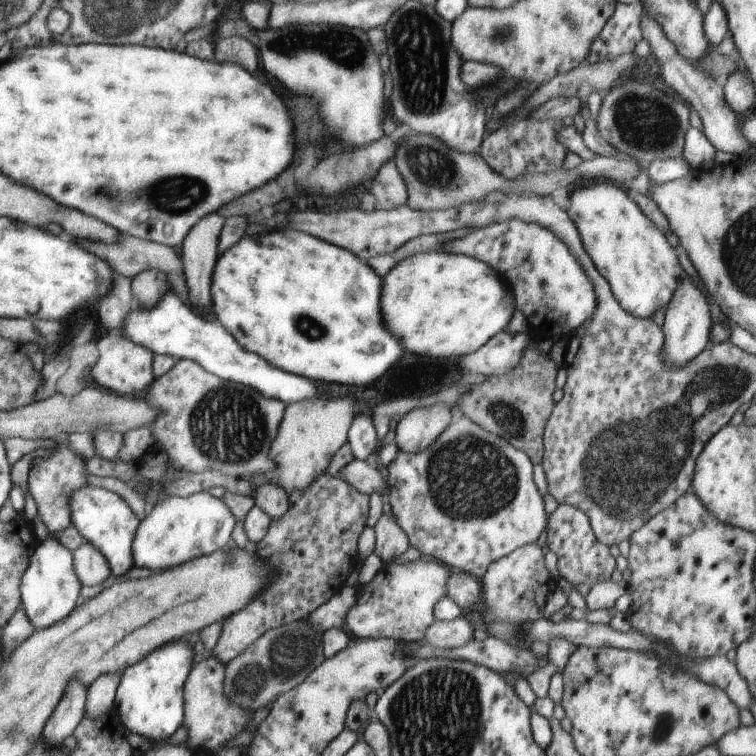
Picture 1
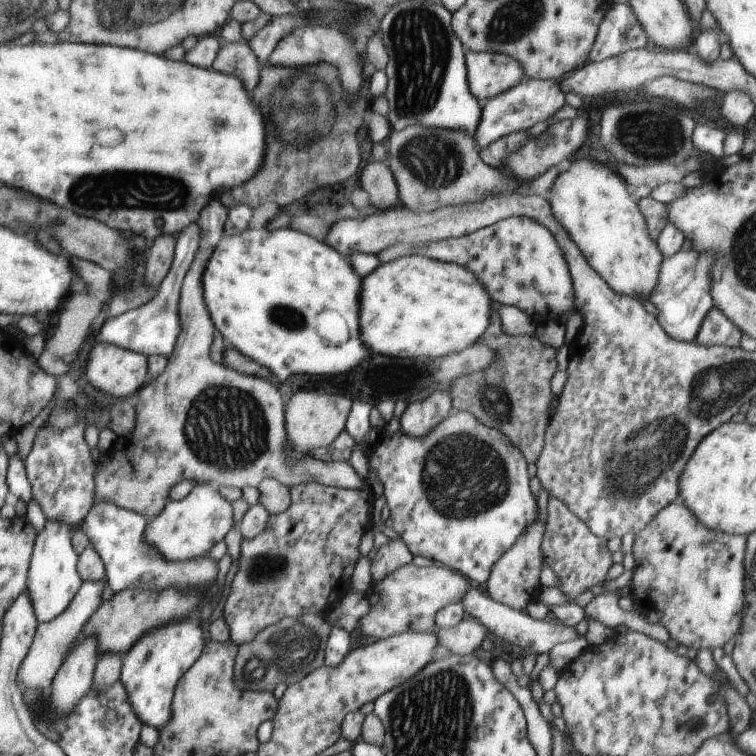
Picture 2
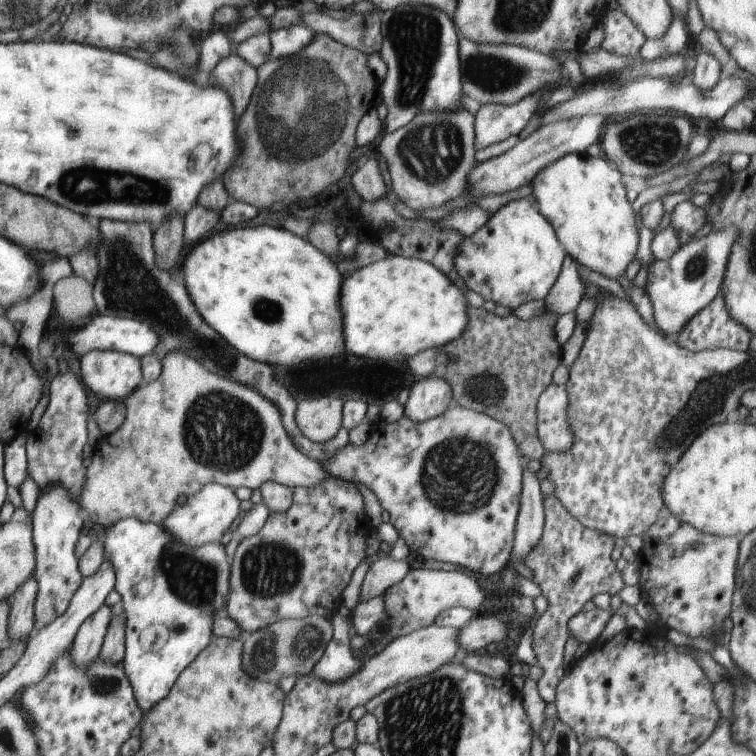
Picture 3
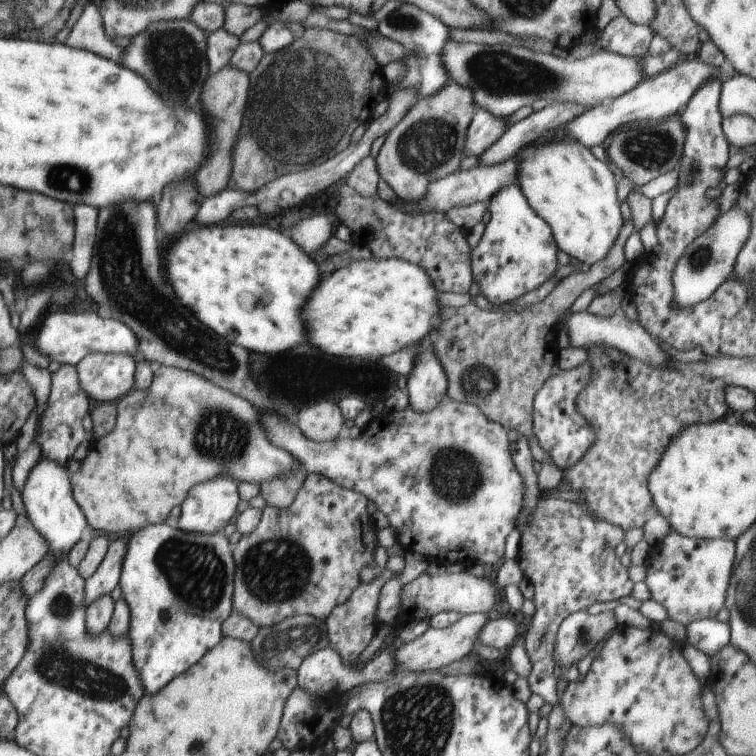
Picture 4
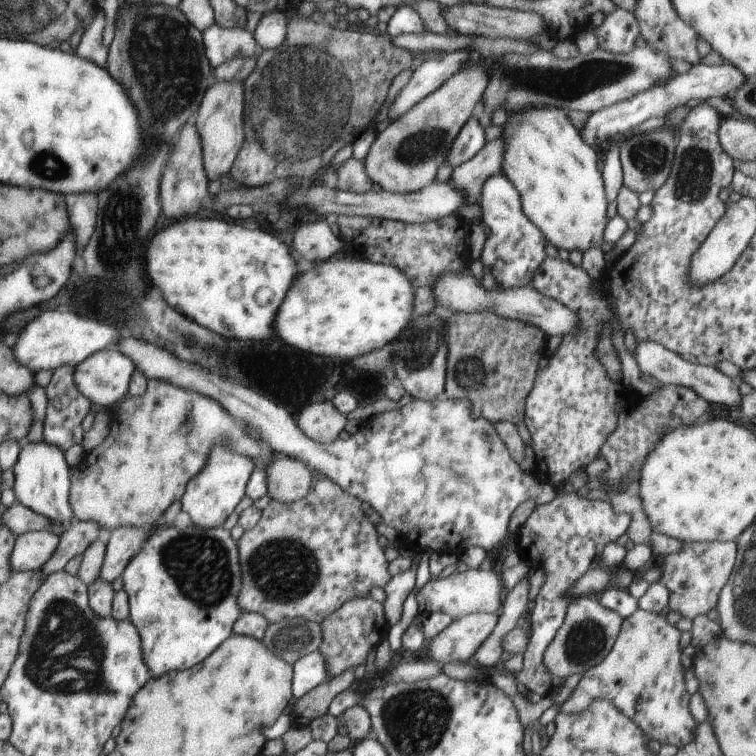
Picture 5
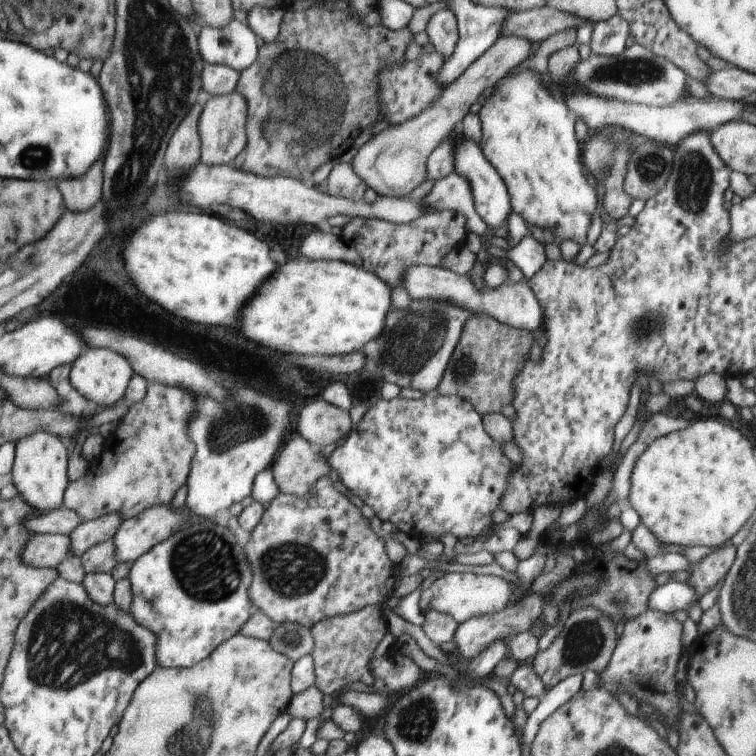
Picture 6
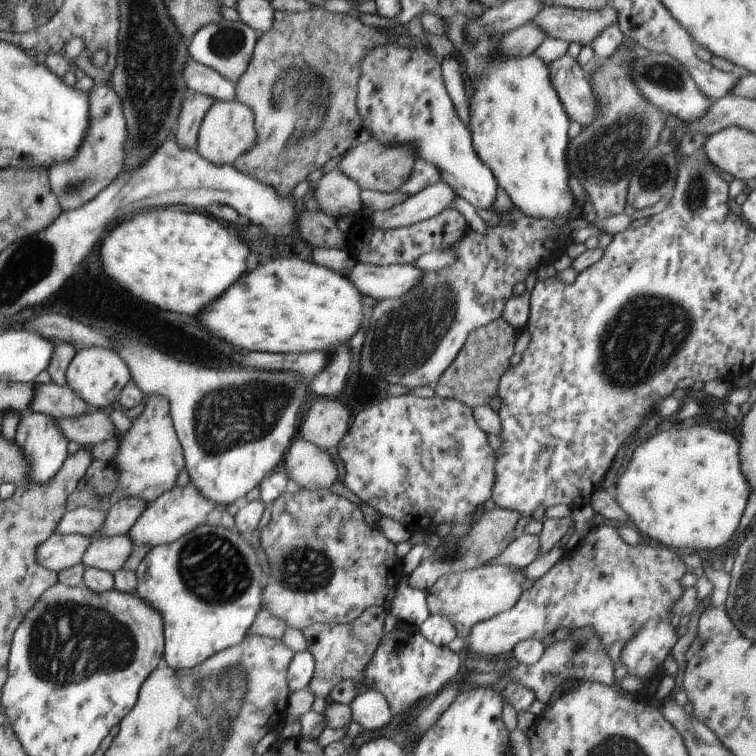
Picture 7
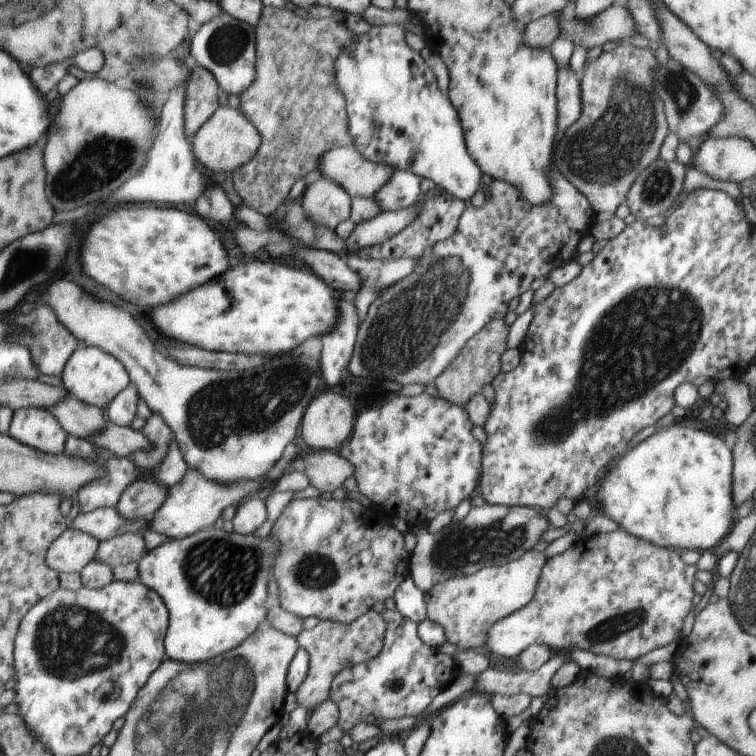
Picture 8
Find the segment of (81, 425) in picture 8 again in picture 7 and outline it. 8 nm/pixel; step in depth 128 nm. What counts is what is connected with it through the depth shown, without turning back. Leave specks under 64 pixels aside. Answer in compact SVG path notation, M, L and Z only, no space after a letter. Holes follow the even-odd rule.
M34 383L34 398L30 411L48 414L56 420L78 418L88 413L88 404L67 384Z

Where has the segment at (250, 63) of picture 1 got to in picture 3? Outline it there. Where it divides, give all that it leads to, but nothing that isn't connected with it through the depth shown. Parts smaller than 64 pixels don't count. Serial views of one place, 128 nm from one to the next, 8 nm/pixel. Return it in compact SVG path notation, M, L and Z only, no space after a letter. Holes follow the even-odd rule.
M233 52L212 70L210 82L232 92L232 98L236 98L236 114L242 114L258 82L257 68Z

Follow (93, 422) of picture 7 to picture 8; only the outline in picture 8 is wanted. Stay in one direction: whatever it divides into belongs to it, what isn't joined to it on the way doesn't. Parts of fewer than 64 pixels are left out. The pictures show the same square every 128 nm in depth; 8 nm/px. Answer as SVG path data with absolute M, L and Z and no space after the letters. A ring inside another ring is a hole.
M107 420L104 430L89 438L92 444L106 448L118 458L129 458L134 452L148 452L152 450L152 442L142 434L142 431L133 430L131 427L118 426L115 422Z

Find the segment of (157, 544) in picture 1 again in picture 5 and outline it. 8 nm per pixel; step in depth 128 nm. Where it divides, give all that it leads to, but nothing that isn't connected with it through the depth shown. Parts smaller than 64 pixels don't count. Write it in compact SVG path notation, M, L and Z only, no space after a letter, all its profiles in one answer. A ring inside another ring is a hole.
M224 444L212 446L210 461L190 482L187 492L181 498L181 510L190 516L192 523L204 528L220 527L234 512L236 505L246 494L246 485L250 480L256 464L246 454L238 454L234 450L228 450Z

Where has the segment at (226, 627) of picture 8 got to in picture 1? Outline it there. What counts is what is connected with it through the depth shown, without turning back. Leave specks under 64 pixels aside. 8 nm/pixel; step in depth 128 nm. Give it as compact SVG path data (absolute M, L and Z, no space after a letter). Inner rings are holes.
M88 484L70 494L70 510L72 525L79 530L86 542L99 548L110 560L112 574L116 578L123 577L135 567L133 544L141 521L120 495ZM188 640L168 642L121 674L115 694L115 708L123 718L121 723L152 744L166 744L184 722L184 684L194 658L192 648L184 642Z

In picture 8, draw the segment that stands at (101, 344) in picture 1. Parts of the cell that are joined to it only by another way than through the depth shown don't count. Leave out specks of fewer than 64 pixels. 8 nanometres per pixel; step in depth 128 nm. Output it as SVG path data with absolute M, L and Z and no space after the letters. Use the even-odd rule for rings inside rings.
M78 341L78 348L68 358L61 374L62 386L74 398L105 410L115 400L116 394L122 393L128 382L128 370L113 354L95 346L86 346Z

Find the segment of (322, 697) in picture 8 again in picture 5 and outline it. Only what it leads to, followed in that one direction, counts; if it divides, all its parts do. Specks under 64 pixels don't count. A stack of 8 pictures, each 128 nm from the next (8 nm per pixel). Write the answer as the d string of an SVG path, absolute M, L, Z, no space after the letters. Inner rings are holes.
M371 597L352 598L324 618L320 623L322 642L317 651L328 664L330 679L364 664L370 651L387 639L389 627L383 604Z

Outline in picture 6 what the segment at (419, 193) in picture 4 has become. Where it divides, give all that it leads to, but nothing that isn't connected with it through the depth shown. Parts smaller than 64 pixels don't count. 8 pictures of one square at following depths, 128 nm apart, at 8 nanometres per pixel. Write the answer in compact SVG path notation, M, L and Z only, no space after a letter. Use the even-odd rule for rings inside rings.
M500 36L453 83L445 85L440 96L426 110L404 124L389 125L360 147L351 160L352 170L367 184L367 188L372 188L380 196L406 197L411 194L426 180L429 154L450 136L452 130L459 128L462 118L476 108L476 100L486 88L494 86L530 56L533 43L520 36Z

